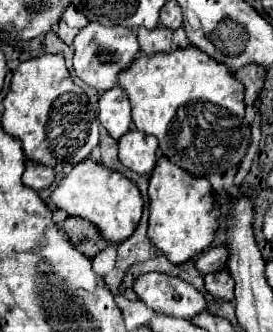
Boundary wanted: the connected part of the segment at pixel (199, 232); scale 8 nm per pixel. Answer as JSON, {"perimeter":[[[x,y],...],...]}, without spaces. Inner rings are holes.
{"perimeter":[[[161,157],[149,179],[149,241],[173,263],[183,265],[205,251],[219,229],[219,205],[215,191],[205,177],[191,177]]]}

